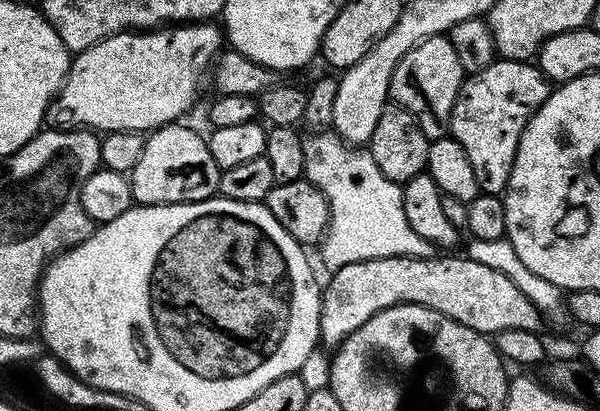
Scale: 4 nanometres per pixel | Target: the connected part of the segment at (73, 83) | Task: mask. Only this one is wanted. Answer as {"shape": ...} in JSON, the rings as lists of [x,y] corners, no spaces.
{"shape":[[[211,20],[168,24],[153,30],[109,36],[72,57],[67,79],[47,110],[46,125],[57,130],[86,128],[92,132],[150,132],[160,126],[178,123],[182,114],[194,108],[203,85],[206,82],[208,85],[209,71],[224,46],[224,31]]]}

